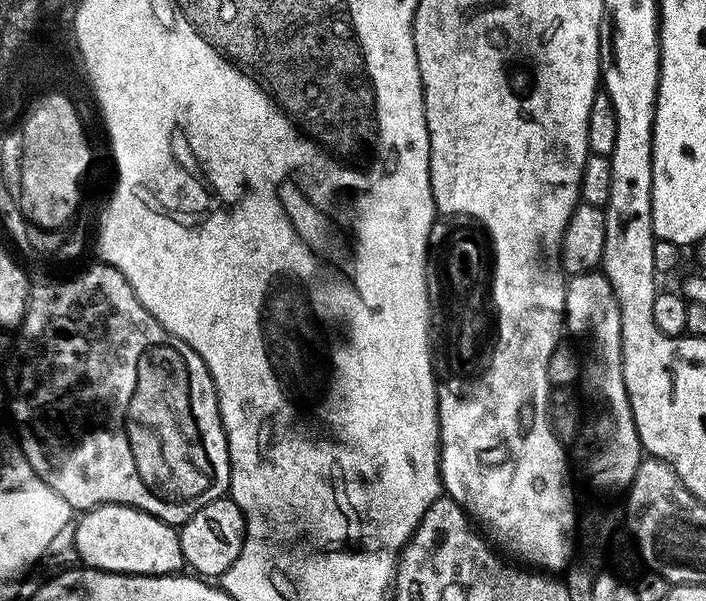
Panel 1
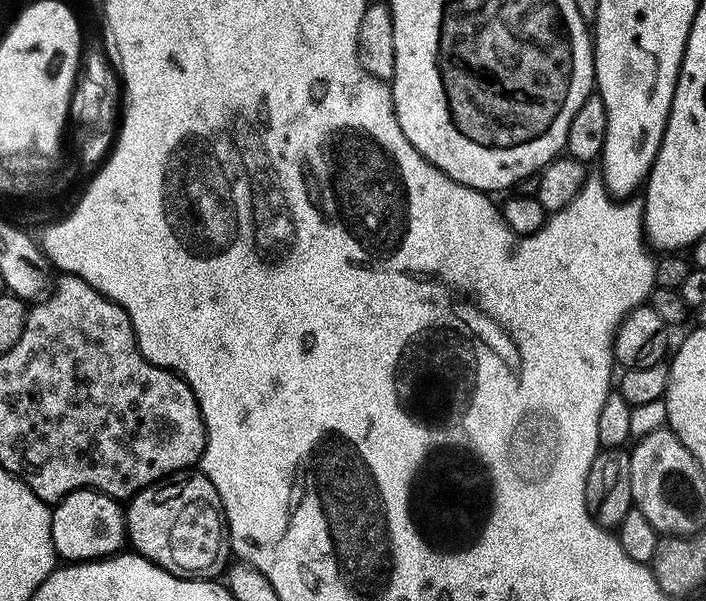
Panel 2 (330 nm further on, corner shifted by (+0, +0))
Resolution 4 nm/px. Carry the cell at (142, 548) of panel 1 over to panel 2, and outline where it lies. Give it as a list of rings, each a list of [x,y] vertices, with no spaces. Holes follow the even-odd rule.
[[[83,488],[52,508],[52,537],[56,555],[64,562],[87,562],[115,556],[126,544],[125,509],[111,496]]]

